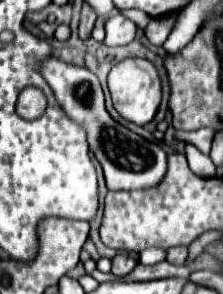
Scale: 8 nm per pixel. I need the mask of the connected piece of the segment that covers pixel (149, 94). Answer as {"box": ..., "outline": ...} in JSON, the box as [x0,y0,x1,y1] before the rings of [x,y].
{"box":[109,57,161,125],"outline":[[[135,57],[135,59],[123,59],[121,63],[117,63],[109,73],[109,91],[117,113],[135,125],[149,123],[155,117],[157,107],[161,103],[161,81],[159,81],[157,69],[147,59]]]}

